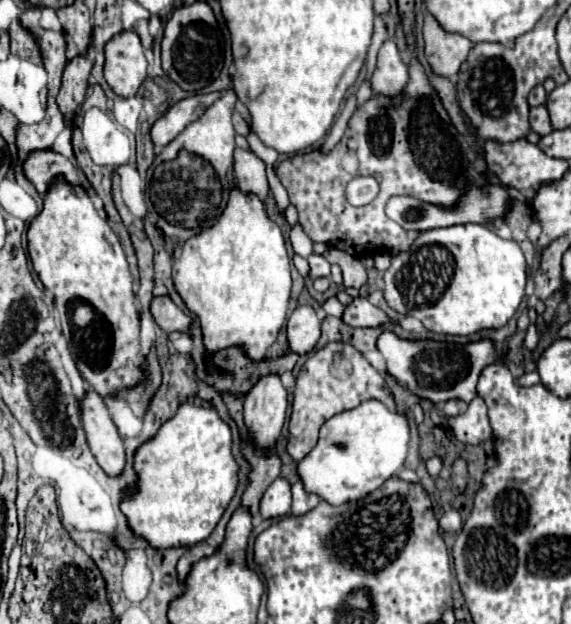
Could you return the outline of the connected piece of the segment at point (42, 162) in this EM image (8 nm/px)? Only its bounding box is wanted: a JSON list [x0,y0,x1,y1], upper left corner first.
[24,151,84,195]

